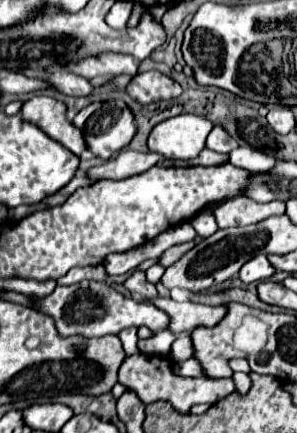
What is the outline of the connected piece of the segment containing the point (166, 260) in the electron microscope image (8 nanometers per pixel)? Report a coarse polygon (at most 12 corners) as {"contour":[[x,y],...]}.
{"contour":[[195,242],[177,244],[161,254],[159,264],[171,266],[191,250]]}

